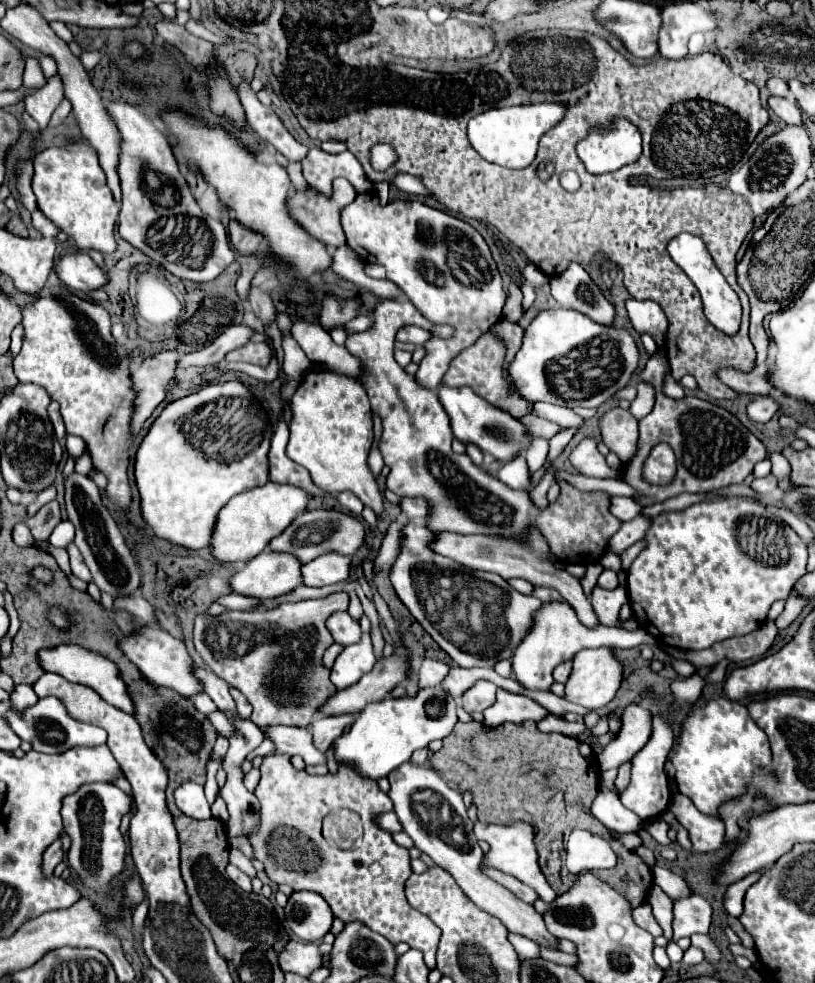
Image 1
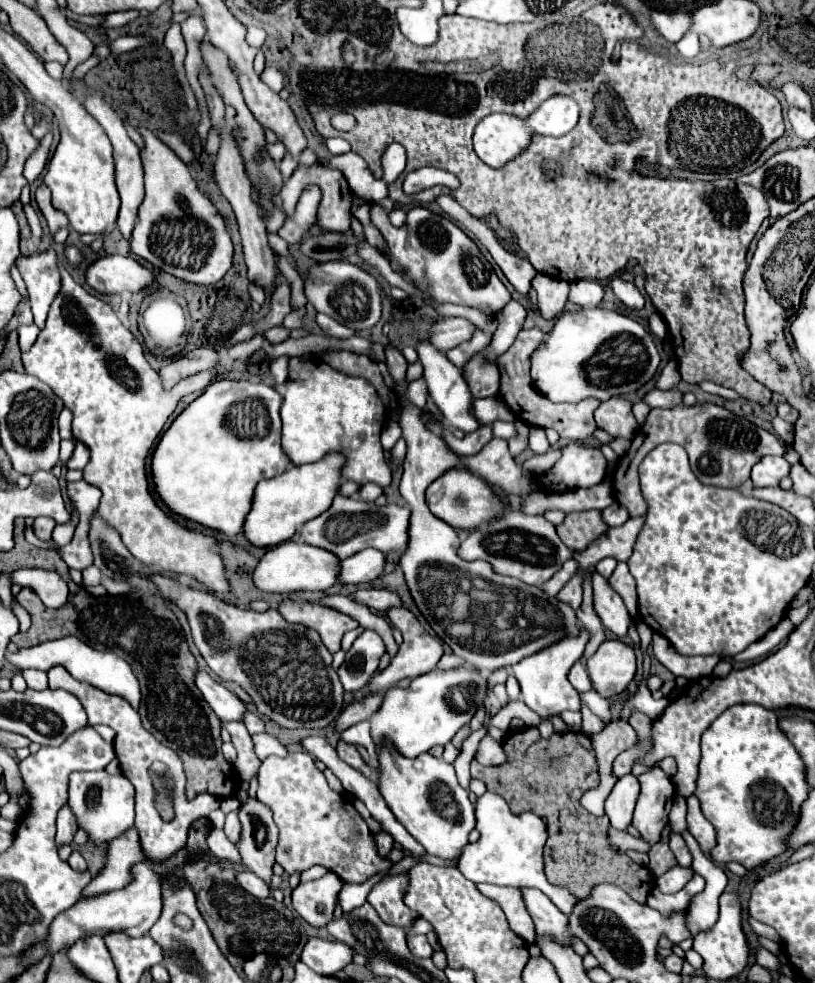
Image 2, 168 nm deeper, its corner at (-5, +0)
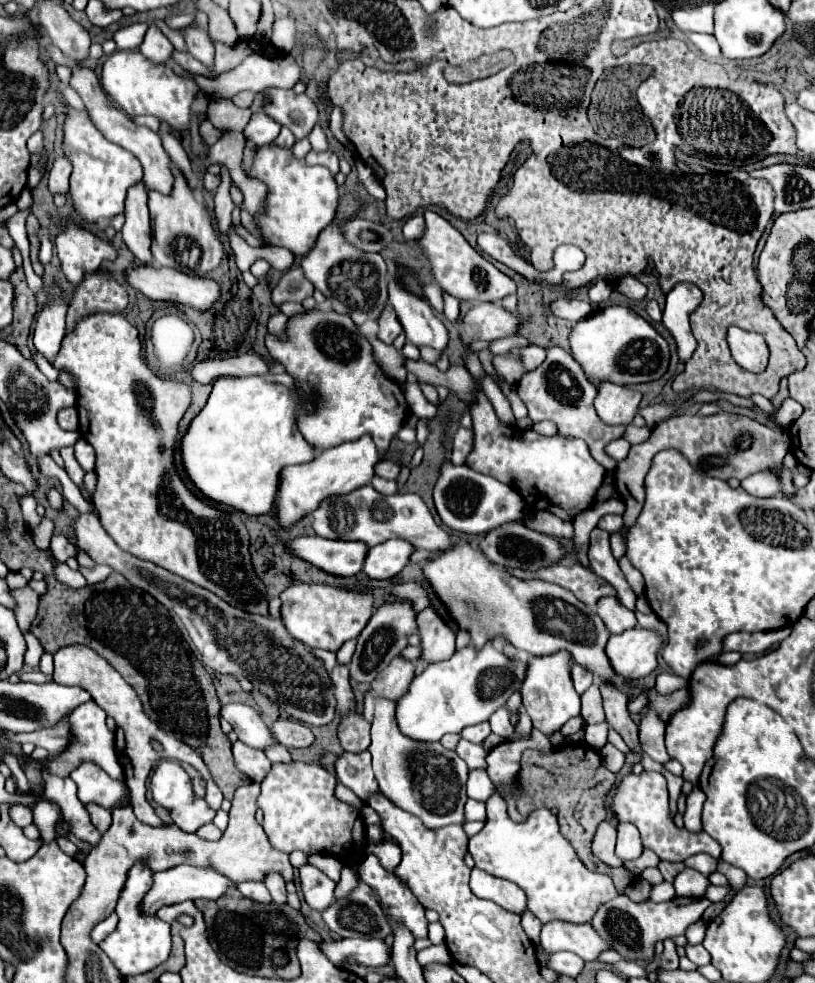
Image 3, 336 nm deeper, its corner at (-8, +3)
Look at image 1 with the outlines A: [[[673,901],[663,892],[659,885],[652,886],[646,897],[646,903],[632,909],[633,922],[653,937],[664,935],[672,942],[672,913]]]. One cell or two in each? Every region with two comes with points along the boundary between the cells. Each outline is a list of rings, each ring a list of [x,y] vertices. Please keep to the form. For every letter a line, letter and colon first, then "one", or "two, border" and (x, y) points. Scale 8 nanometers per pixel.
A: two, border (646, 902), (650, 905), (654, 919), (663, 934)

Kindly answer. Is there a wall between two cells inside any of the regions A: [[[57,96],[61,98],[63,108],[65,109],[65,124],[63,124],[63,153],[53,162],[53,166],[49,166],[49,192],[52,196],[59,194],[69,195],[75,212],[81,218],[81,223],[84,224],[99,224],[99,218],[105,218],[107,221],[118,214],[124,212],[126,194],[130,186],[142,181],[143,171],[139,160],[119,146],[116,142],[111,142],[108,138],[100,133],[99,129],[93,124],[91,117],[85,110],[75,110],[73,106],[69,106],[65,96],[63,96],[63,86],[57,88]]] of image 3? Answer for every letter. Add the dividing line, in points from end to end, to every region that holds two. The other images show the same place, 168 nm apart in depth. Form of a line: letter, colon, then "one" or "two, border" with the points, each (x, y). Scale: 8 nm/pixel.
A: two, border (61, 156), (65, 158), (71, 167), (68, 177), (69, 194)

